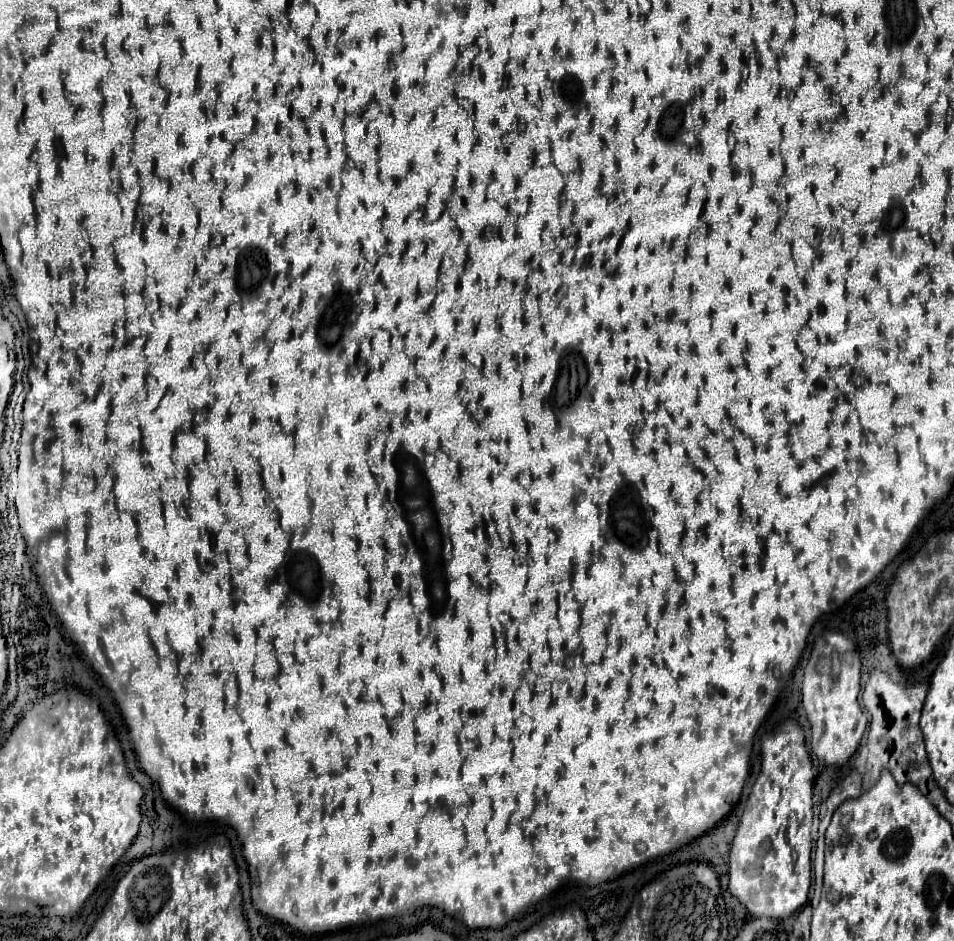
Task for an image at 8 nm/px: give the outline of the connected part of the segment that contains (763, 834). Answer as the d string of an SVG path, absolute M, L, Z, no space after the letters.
M783 720L771 738L761 740L761 772L751 788L729 854L729 892L747 906L753 918L787 918L807 902L811 882L813 784L815 770L797 720Z

